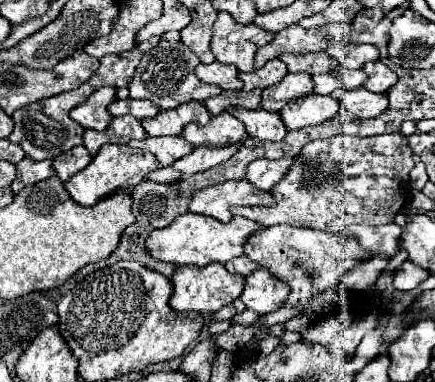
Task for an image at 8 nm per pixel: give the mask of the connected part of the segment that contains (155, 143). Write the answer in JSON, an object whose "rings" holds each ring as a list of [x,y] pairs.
{"rings":[[[146,137],[144,141],[130,141],[136,149],[148,149],[162,165],[172,165],[180,157],[188,155],[194,147],[184,137]]]}

